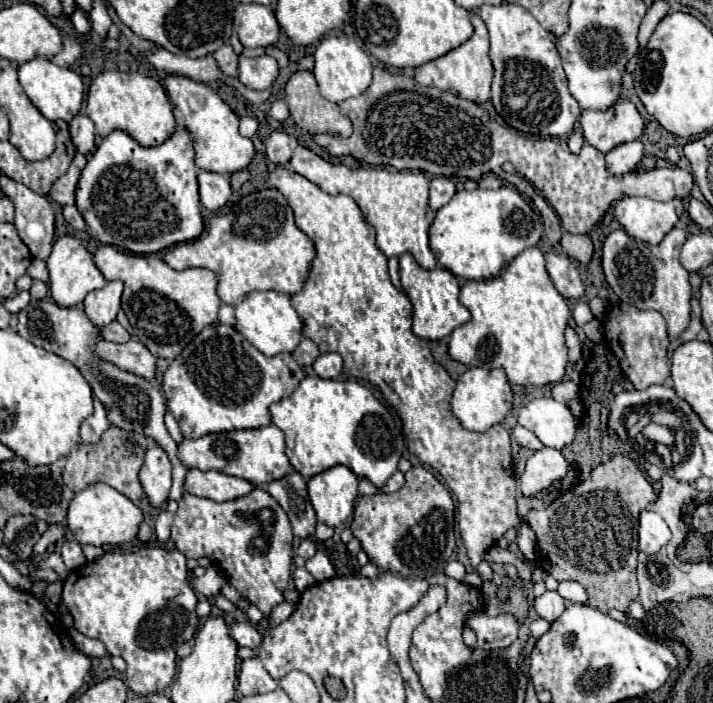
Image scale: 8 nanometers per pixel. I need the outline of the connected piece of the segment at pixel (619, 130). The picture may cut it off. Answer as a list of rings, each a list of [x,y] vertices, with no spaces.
[[[620,98],[604,112],[584,110],[580,116],[580,126],[588,144],[600,152],[608,152],[618,144],[638,140],[644,130],[644,120],[632,100]]]

